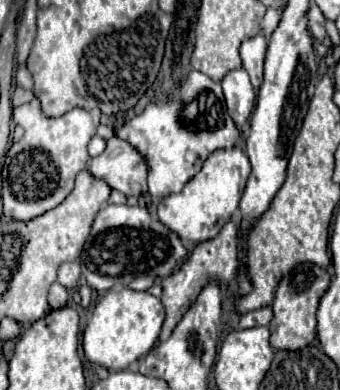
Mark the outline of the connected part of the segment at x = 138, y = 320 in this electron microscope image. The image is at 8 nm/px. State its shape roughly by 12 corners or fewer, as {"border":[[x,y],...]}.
{"border":[[108,290],[82,338],[110,372],[158,340],[164,306],[150,292]]}

